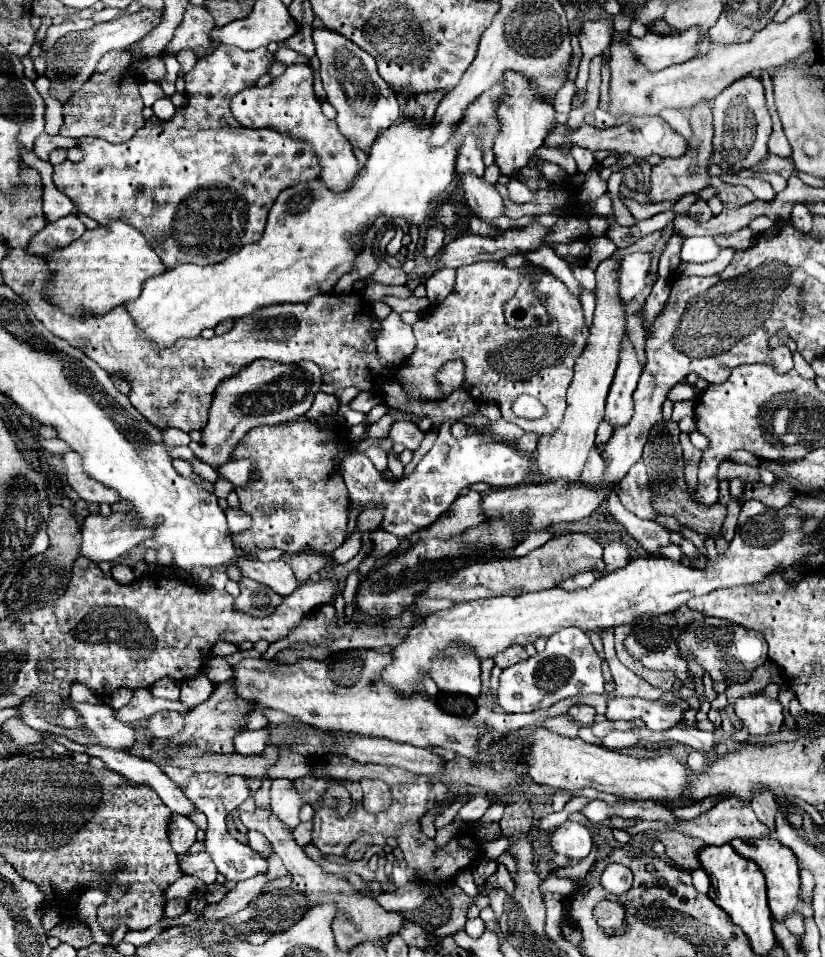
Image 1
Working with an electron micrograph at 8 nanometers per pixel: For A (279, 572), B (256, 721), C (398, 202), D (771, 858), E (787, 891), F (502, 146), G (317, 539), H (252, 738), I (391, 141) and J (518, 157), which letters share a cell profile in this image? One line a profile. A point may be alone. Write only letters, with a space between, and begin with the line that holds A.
A
B
C I
D E
F J
G
H

